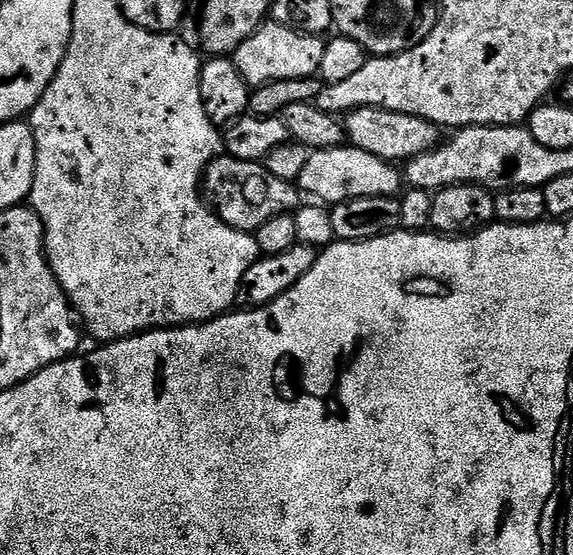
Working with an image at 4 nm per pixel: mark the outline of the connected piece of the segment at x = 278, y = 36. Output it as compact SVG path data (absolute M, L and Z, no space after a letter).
M266 22L234 53L238 74L253 89L286 78L316 76L322 66L325 41L319 35L301 32L284 22Z

